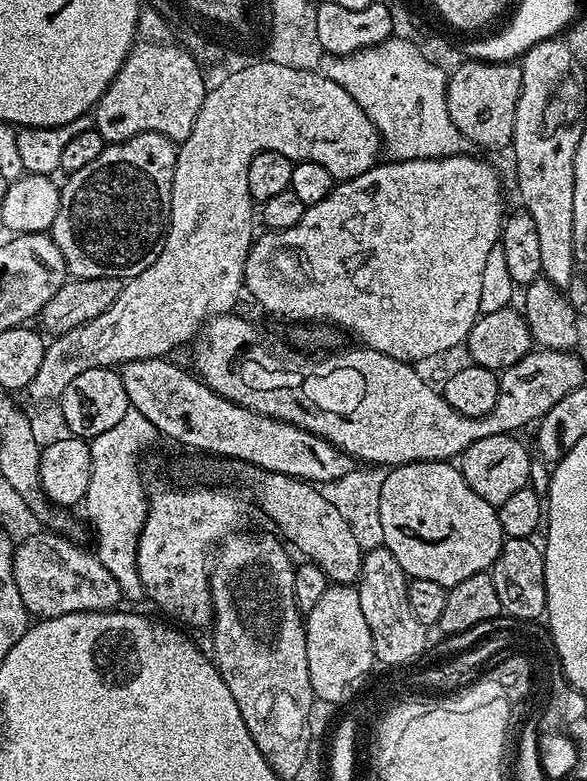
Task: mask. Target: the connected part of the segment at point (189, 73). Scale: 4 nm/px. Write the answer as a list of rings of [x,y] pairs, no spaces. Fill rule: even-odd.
[[[133,43],[124,65],[118,70],[114,82],[102,94],[94,109],[94,130],[102,134],[108,144],[117,144],[123,140],[134,138],[143,132],[157,132],[173,142],[184,140],[194,130],[194,118],[198,118],[198,110],[202,110],[206,83],[200,68],[196,65],[197,57],[175,43]]]

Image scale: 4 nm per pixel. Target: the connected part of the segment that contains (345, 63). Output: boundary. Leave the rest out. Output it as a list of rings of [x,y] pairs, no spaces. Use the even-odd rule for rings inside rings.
[[[389,38],[383,44],[370,46],[366,50],[358,50],[354,54],[345,56],[325,55],[320,61],[319,71],[326,78],[338,82],[362,106],[362,110],[374,122],[374,126],[380,132],[381,141],[386,145],[393,161],[395,160],[437,160],[443,156],[459,156],[465,151],[466,141],[450,122],[450,114],[446,106],[446,94],[448,82],[446,72],[436,65],[432,65],[422,56],[422,50],[415,39]]]

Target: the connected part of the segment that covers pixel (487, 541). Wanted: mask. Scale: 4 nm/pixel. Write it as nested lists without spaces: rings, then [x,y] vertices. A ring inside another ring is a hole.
[[[414,460],[411,464],[395,465],[382,482],[380,514],[383,547],[398,558],[398,566],[402,566],[404,573],[414,580],[426,578],[438,582],[446,589],[470,578],[470,574],[489,571],[506,539],[497,505],[478,498],[459,467],[443,460]]]

